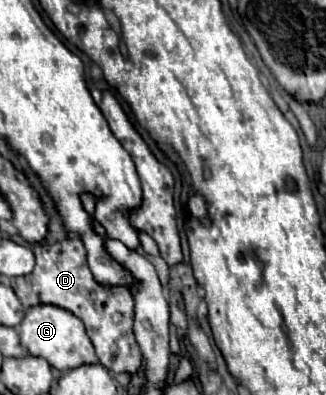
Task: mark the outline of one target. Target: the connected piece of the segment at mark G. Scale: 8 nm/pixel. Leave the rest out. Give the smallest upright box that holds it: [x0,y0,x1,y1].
[18,304,98,372]

